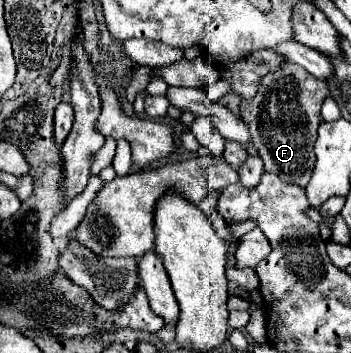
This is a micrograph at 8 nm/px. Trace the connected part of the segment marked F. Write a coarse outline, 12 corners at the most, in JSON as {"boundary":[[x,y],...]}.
{"boundary":[[292,62],[240,102],[266,172],[306,186],[328,84]]}

